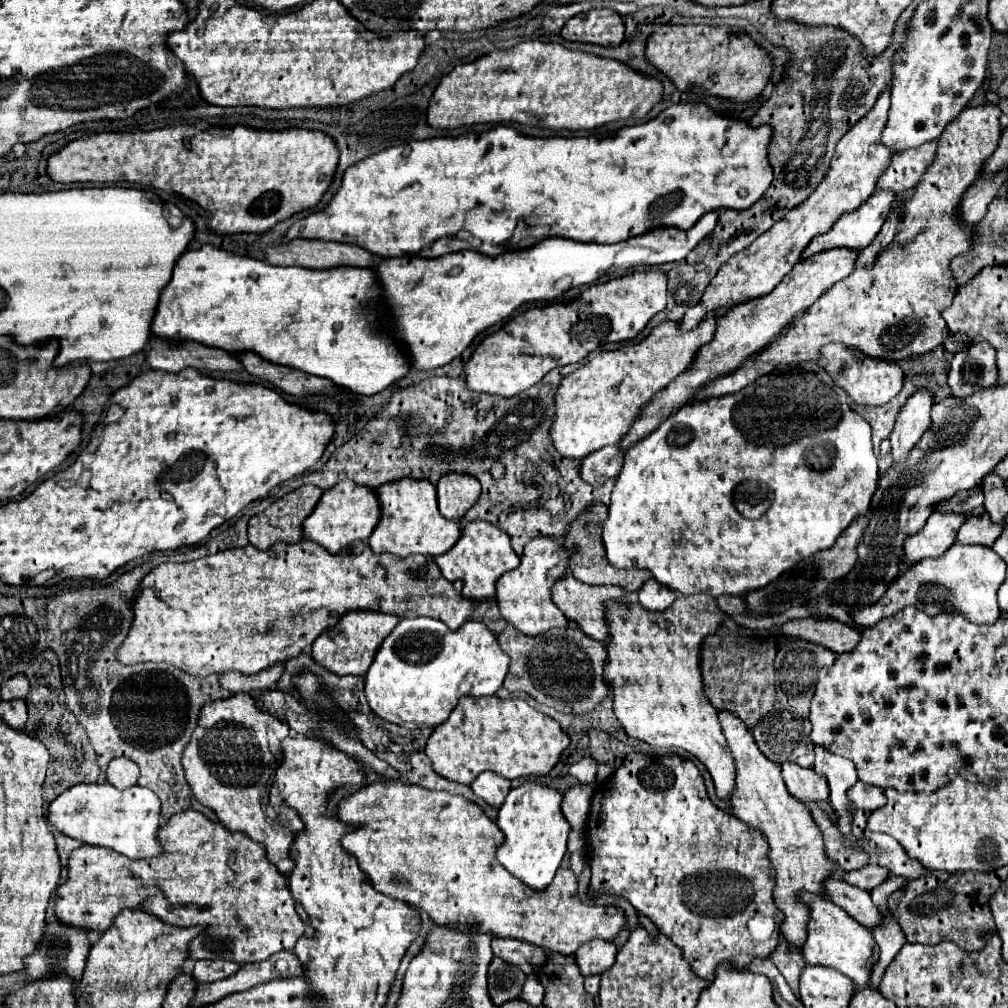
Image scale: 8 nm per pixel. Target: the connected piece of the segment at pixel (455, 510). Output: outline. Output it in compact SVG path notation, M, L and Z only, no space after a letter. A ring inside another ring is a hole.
M448 472L436 488L440 514L448 520L460 520L480 498L480 482L468 474Z

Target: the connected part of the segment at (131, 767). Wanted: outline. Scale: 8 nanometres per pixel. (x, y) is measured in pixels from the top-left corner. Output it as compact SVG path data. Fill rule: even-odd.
M114 758L110 764L108 764L108 770L106 770L106 778L112 786L116 788L130 788L138 782L138 776L140 776L140 768L128 760L128 758Z

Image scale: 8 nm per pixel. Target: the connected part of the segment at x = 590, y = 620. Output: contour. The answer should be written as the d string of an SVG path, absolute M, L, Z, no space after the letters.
M566 572L566 576L562 580L558 580L552 586L552 598L556 602L556 606L566 614L566 618L578 622L578 626L584 630L584 634L588 634L594 640L606 642L606 624L604 624L604 604L606 602L630 602L626 592L618 586L590 586L584 582L578 582L570 572Z

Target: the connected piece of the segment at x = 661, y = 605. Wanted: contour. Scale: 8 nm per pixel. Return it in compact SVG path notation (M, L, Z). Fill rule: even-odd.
M650 578L638 592L638 602L648 610L664 610L676 600L670 588L664 588L656 578Z

